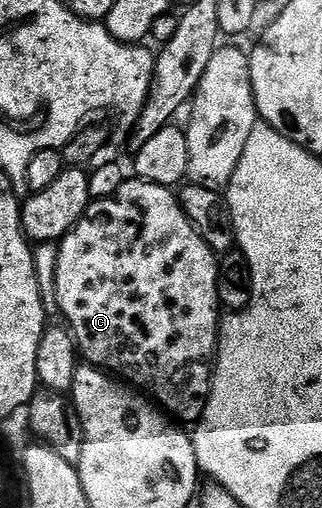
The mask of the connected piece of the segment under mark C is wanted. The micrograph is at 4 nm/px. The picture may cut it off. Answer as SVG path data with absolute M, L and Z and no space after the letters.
M126 179L115 194L105 200L93 200L88 210L79 218L77 225L57 244L59 262L55 266L55 294L60 315L65 315L64 323L77 342L80 359L101 371L120 378L126 385L140 390L150 401L156 402L174 421L185 426L196 425L209 401L209 389L213 383L214 356L217 350L217 333L223 319L222 309L217 299L218 253L207 246L197 227L189 221L181 210L179 196L173 188L164 188L146 180Z

